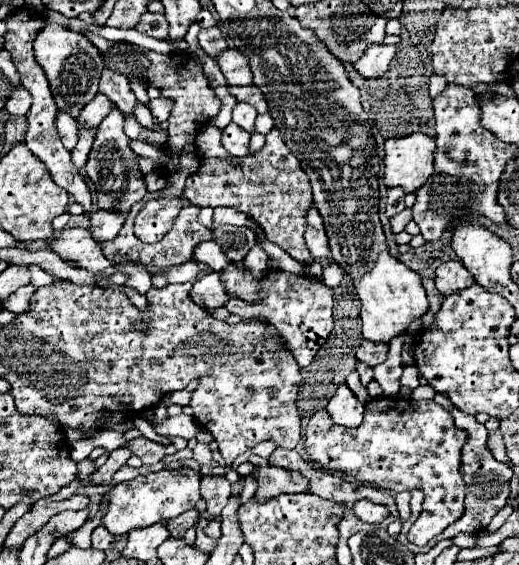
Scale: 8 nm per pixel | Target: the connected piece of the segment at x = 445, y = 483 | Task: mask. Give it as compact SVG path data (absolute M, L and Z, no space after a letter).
M378 397L366 403L364 407L364 421L356 429L348 429L342 425L336 425L328 411L316 411L308 425L306 425L306 443L304 451L308 453L310 461L316 463L324 471L342 473L350 479L356 479L360 483L368 483L372 487L390 489L390 491L412 491L422 489L424 491L424 503L422 513L408 531L408 541L414 545L426 545L430 539L440 535L450 523L460 519L464 513L464 479L460 473L462 465L462 447L468 441L468 433L464 429L458 429L452 421L452 415L444 411L436 401L420 401L416 405L404 407L404 411L398 409L398 401L392 397Z

